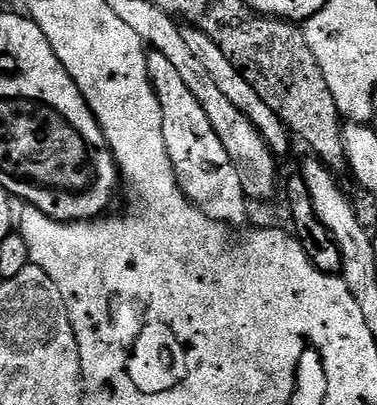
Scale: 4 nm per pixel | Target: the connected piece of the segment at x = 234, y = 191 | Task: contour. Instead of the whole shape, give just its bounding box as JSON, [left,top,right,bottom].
[146,50,250,225]

